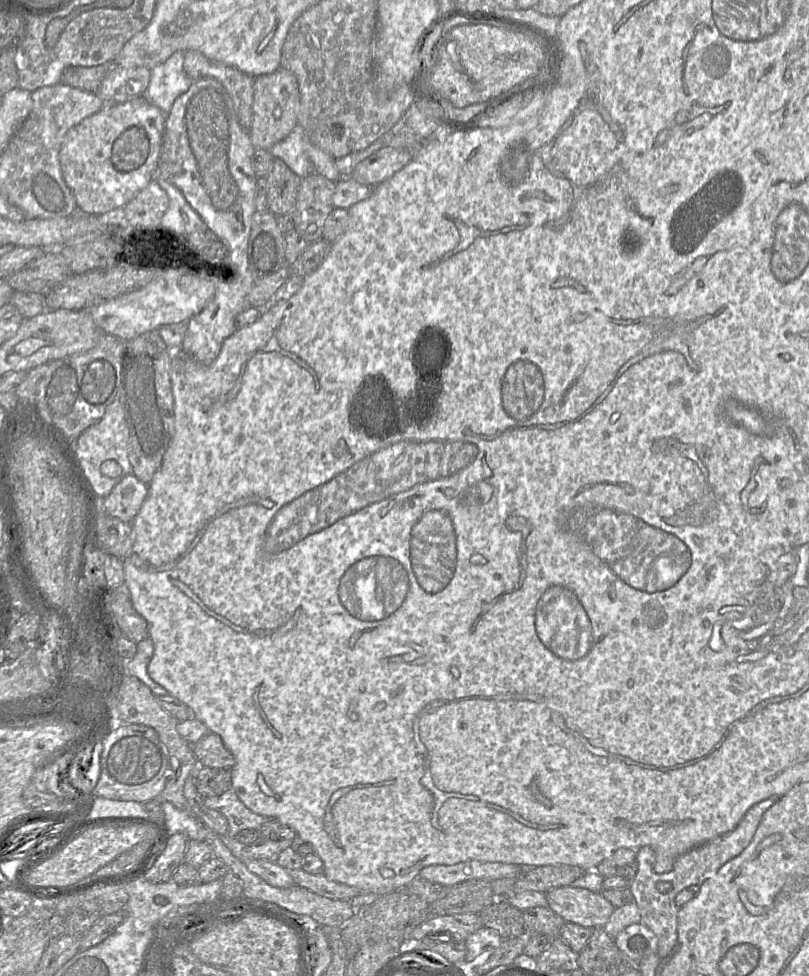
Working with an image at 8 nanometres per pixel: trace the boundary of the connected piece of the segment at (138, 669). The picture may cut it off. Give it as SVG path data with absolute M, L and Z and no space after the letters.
M148 637L137 643L137 652L130 661L123 661L122 669L125 673L138 678L155 696L169 694L165 688L153 681L148 674L148 665L152 659L154 644Z

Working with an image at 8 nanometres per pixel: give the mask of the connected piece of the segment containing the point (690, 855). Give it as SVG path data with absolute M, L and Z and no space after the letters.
M770 797L755 804L747 811L734 830L679 856L675 860L673 868L668 872L657 873L654 870L656 853L652 847L643 846L636 850L637 873L628 888L639 908L641 923L652 930L658 939L657 954L661 960L669 957L677 946L679 907L675 903L676 895L687 887L699 886L713 876L727 861L739 855L752 840L764 813L778 799L778 797Z

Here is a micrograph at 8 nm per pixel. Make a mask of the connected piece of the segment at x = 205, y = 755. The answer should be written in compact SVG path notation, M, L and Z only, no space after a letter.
M209 732L194 744L193 752L198 766L232 769L235 764L235 758L224 745L222 738L213 732Z

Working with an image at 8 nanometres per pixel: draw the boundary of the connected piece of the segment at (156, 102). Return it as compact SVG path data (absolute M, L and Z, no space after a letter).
M176 51L164 63L151 69L150 84L141 95L166 115L177 97L193 82L184 71L184 59L185 51Z

